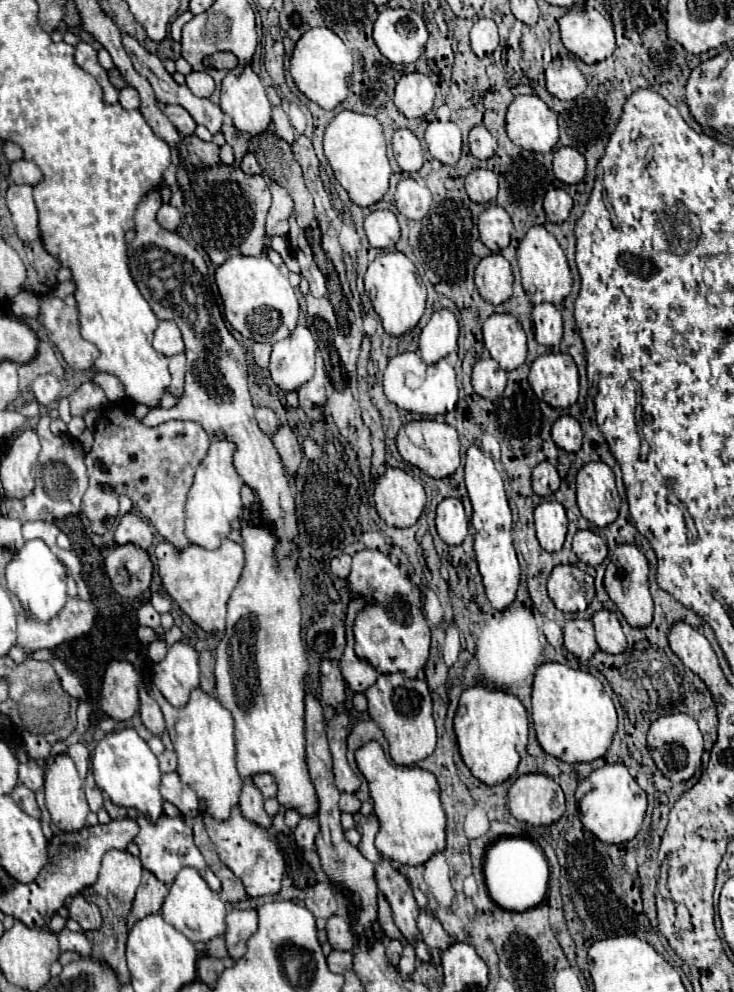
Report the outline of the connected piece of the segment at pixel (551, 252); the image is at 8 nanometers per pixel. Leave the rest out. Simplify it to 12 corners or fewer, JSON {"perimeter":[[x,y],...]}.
{"perimeter":[[534,225],[518,247],[524,291],[534,305],[570,295],[566,255]]}

